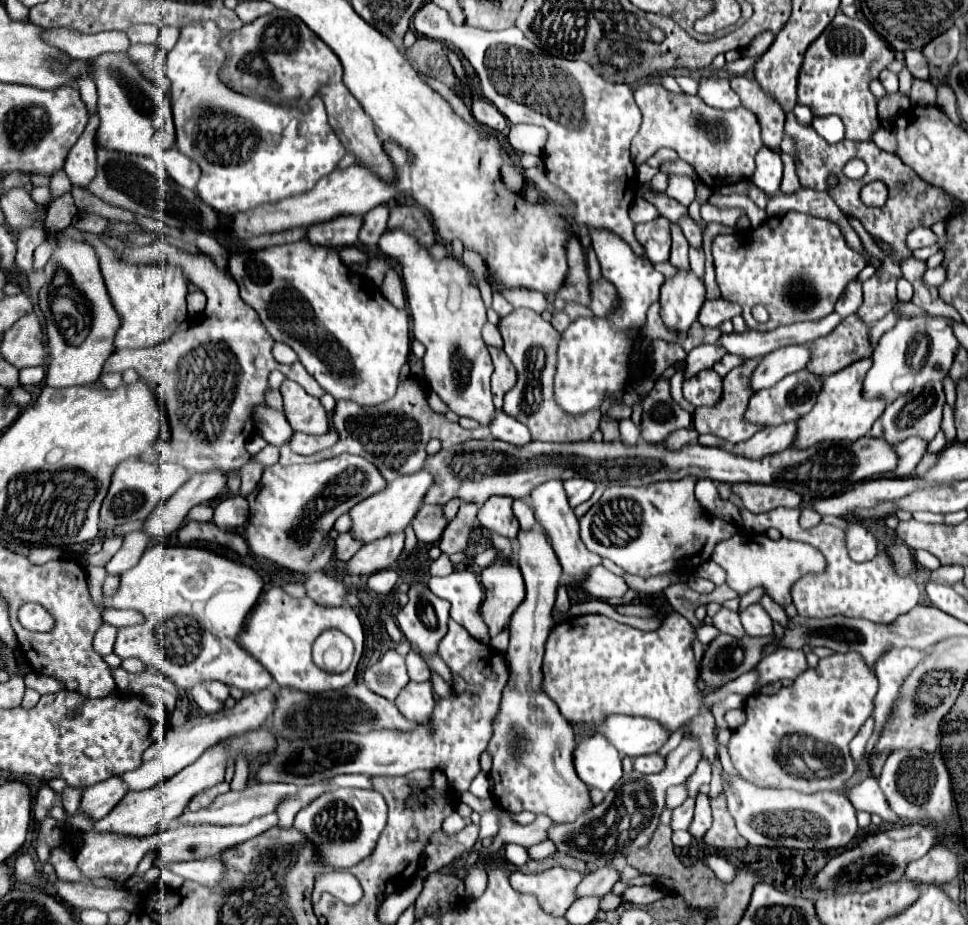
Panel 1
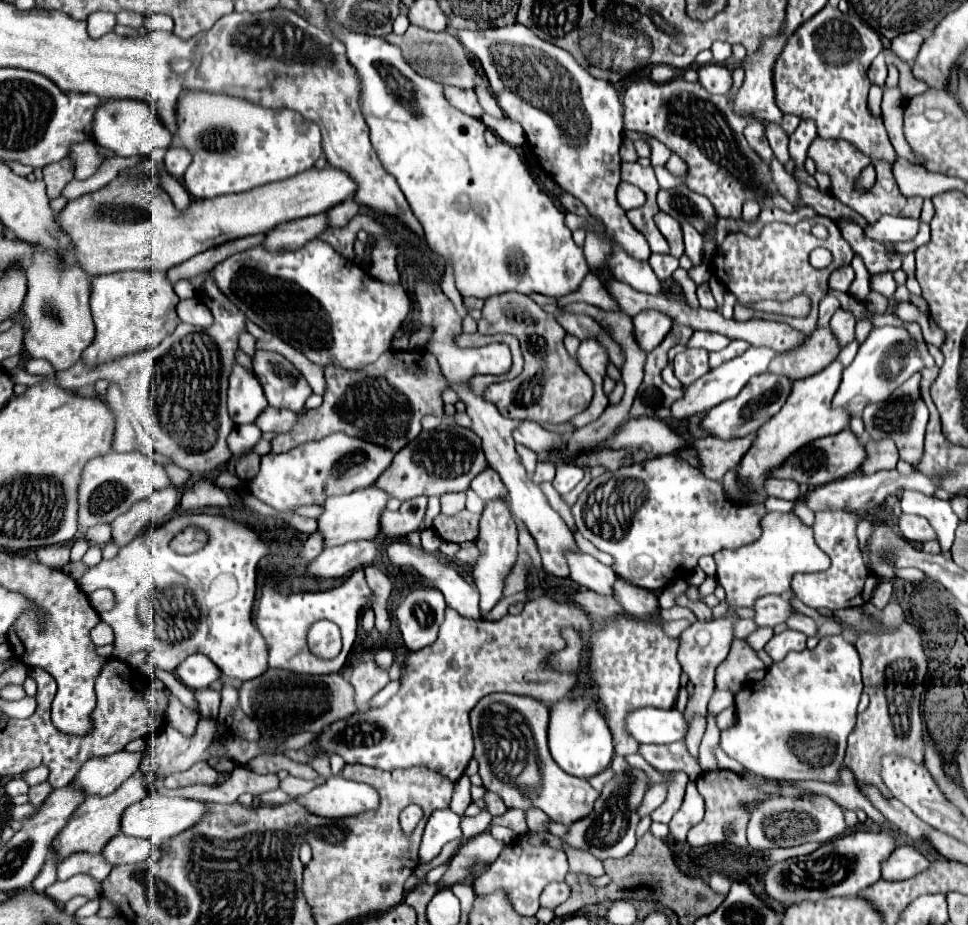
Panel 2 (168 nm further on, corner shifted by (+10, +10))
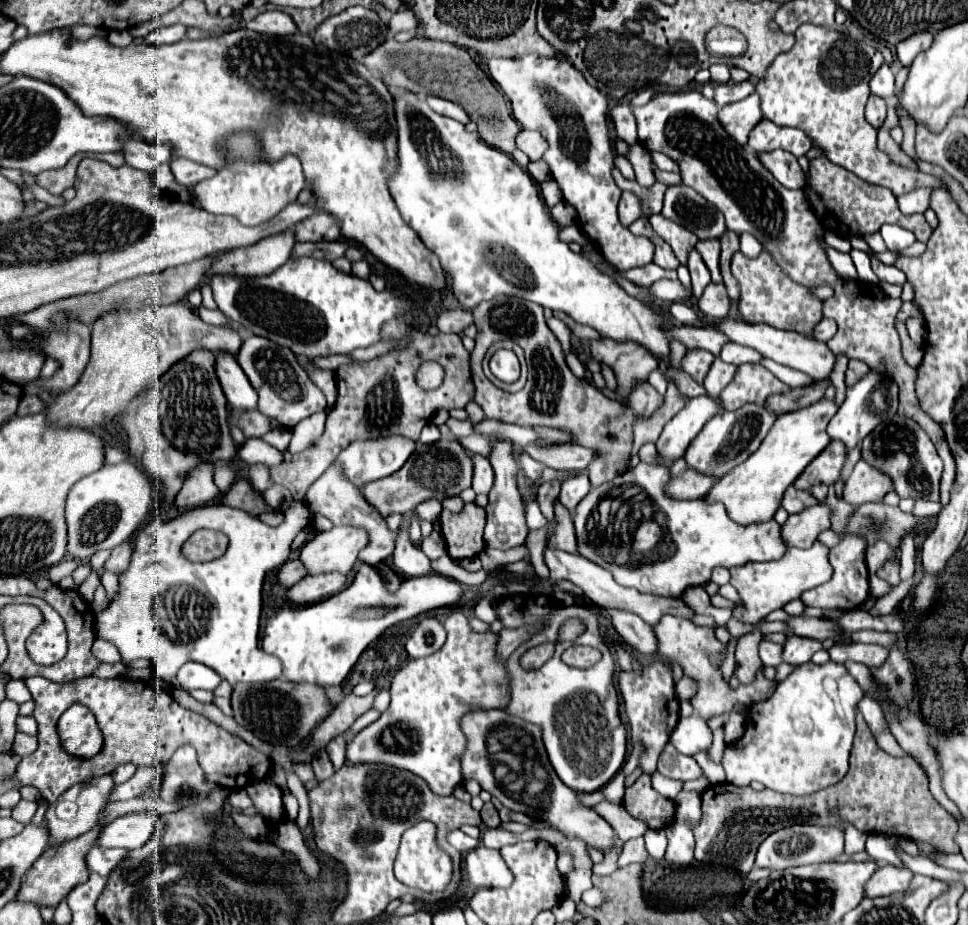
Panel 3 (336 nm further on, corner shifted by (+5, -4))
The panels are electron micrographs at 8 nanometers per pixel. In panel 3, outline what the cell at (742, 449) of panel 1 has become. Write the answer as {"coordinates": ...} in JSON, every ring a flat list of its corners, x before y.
{"coordinates":[[680,458,670,466,670,480,664,490,676,500,696,500,696,498,704,498,704,494,710,488,712,488,712,478,694,472]]}

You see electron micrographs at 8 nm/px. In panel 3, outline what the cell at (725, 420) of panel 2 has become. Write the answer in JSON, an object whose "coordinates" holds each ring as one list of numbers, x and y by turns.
{"coordinates":[[746,404,734,412,722,412,716,414,714,418,710,418,702,432,698,432,698,436,690,442,690,446,686,448,684,460,686,464,690,464,692,470,712,476,712,478,722,478,726,472,730,472,732,468,736,468,738,464,742,464,764,440,764,436,768,434,770,426,774,424,776,416,770,414,770,410,766,410,760,404]]}

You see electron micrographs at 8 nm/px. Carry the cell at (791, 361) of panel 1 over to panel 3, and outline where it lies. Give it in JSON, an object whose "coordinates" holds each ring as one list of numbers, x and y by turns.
{"coordinates":[[708,396,688,400,686,406,664,426,660,438,656,440,658,460,674,462,682,458,688,444,702,430,702,426,718,414,718,410,720,404,714,404,714,400,710,400]]}

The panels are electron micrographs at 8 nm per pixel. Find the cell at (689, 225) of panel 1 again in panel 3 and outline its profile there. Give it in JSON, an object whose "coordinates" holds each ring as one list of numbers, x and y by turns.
{"coordinates":[[690,252,686,266,692,276,692,294,694,294,694,298,698,298,698,296,702,296,704,288,710,284,710,272,708,272,706,264,702,264,702,258,698,256,698,252]]}

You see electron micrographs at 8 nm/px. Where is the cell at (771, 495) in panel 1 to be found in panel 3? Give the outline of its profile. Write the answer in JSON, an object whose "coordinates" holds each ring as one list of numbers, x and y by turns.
{"coordinates":[[790,486,782,498,782,508,788,512,788,514,796,514,796,512,802,512,804,508,808,506,814,506,818,504,818,500,808,492,808,490,796,490,794,486]]}

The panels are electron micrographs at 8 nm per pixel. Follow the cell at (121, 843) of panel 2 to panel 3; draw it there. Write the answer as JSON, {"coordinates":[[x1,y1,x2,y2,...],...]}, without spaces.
{"coordinates":[[90,848,90,852,86,854,86,866,100,874,100,876,108,876,110,870,116,868,116,864,128,854,128,850,124,848]]}

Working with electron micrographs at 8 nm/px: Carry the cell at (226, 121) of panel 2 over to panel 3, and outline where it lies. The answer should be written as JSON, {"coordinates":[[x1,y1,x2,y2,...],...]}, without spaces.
{"coordinates":[[240,132,230,136,226,142,226,152,230,154,232,162,218,170,214,178,204,180,192,188,196,204,210,214,228,214,238,218,246,226,264,224,266,220,276,216,286,204,296,200,300,190,306,186,300,160,288,154,272,164,262,162,258,142,252,132]]}

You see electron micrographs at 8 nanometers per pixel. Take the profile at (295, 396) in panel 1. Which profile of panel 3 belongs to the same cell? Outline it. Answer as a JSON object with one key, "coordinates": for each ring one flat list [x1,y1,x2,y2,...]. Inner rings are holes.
{"coordinates":[[248,336,236,354,238,364,246,372,250,384,258,392,258,410,278,422,284,428,294,428,300,420,322,412,326,408,326,398,322,390,310,380,306,368,298,362,296,354,290,348,278,346,272,340,262,336],[278,374,278,384,276,384]]}

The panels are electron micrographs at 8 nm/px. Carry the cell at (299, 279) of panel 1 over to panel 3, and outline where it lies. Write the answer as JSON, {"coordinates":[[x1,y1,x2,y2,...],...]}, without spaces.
{"coordinates":[[314,258,288,260,272,274,260,278,240,280,230,276,216,276,214,280,210,280,210,286,214,290,214,300,218,308,224,312,228,320,240,324,244,330,256,336,264,336,276,340,276,344,288,346,296,356,302,358,304,356,316,358,326,354,350,354,356,348,366,348,380,340,380,328,386,320,402,316,402,312,410,308,410,302,404,302,386,290,376,292,370,280,362,280,354,274,340,272,330,262]]}

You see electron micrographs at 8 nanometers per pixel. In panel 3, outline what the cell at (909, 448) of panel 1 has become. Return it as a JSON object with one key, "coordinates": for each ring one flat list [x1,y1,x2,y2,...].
{"coordinates":[[860,460,852,474,848,476,846,484,844,484,844,500,852,506,864,504,864,502,874,502,874,500,882,500,886,492,892,490,890,478,882,472,878,472,876,468,870,468,864,460]]}

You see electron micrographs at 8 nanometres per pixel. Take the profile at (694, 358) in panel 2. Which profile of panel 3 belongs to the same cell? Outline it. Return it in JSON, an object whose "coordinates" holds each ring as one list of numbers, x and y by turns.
{"coordinates":[[692,348,686,352,686,356,682,358,680,366,690,372,690,376,694,376,700,384,704,382,710,366,712,366,712,360,714,360,714,354,708,352,708,350,702,350,702,348]]}

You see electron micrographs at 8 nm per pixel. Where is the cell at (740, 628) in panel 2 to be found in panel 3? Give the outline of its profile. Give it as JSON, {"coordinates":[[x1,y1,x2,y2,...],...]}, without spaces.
{"coordinates":[[760,642,760,658,764,662,764,666,778,666,782,662,782,644,774,644,774,642]]}

